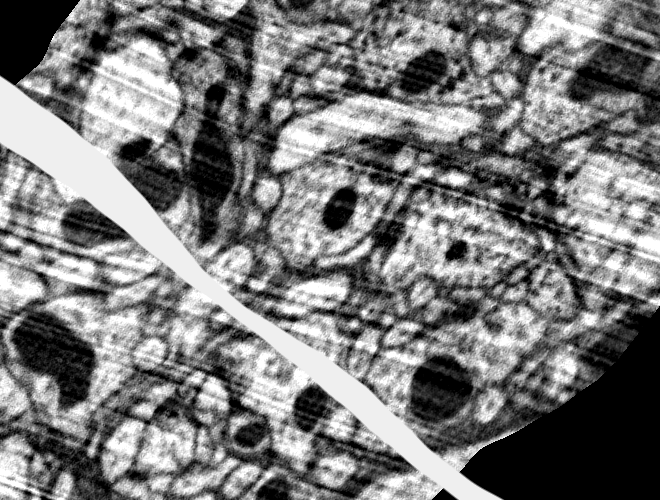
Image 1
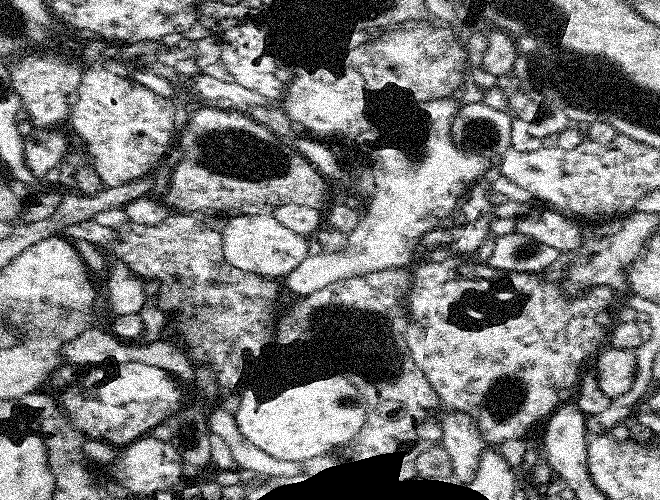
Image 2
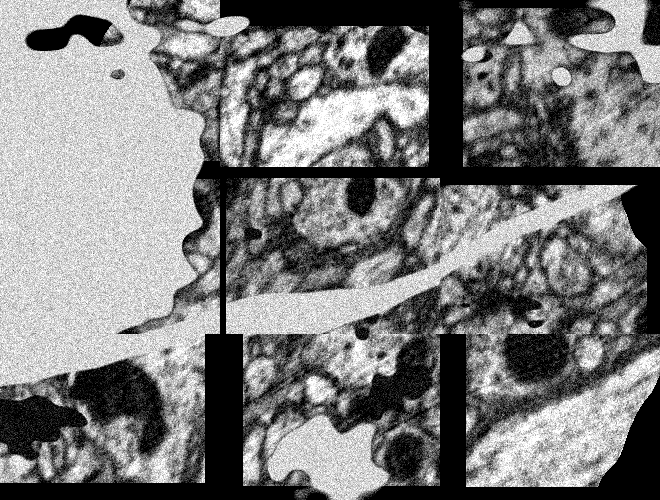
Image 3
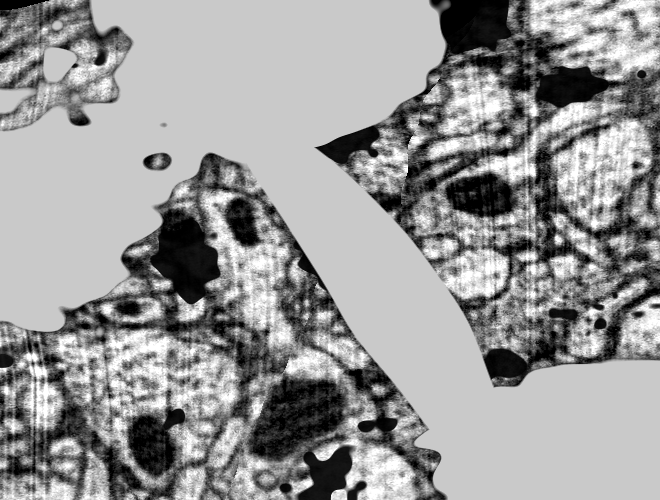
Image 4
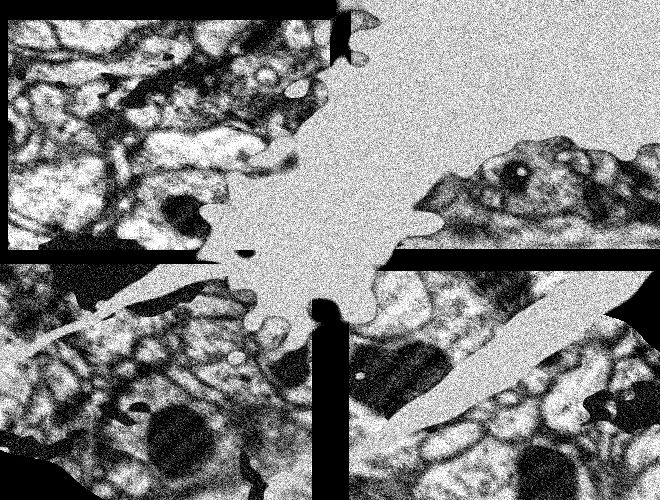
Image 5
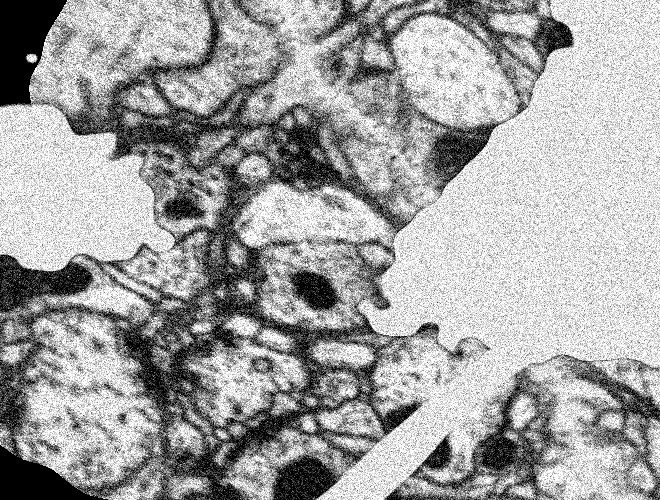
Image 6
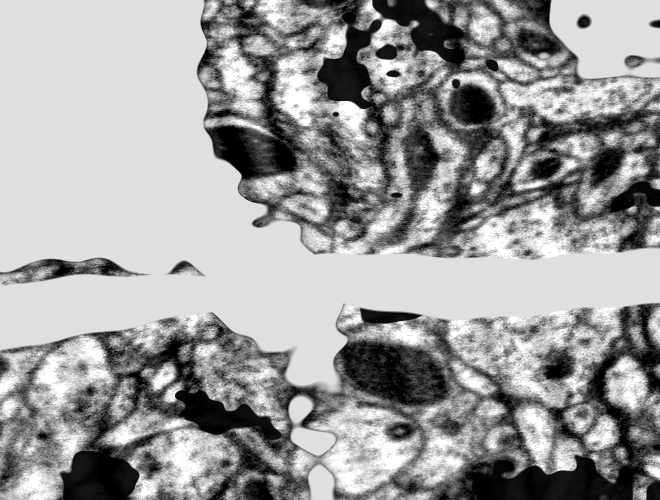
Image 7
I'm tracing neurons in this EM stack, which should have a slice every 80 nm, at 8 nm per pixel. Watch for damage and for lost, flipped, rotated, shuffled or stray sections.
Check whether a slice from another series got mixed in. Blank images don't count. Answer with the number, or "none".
none

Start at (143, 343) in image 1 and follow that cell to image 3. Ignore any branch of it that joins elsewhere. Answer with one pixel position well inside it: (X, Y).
(260, 374)

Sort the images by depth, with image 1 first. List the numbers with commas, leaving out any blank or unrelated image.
1, 3, 6, 5, 4, 2, 7

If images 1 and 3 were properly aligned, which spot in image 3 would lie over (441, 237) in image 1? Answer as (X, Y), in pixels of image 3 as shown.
(445, 221)

